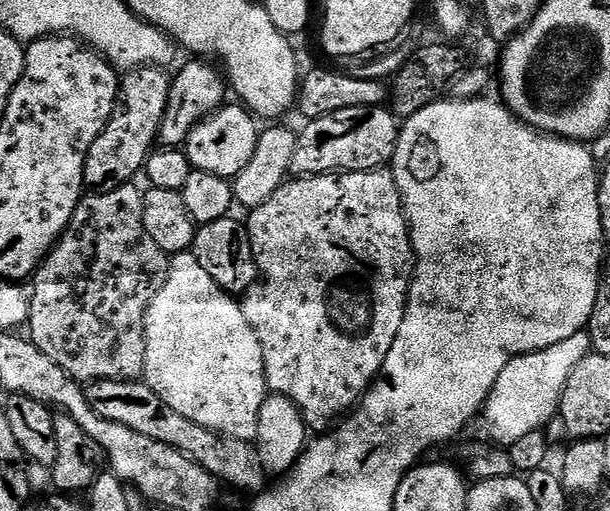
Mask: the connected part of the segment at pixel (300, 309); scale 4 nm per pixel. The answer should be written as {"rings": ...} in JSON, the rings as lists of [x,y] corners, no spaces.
{"rings":[[[381,167],[368,172],[341,172],[329,176],[291,178],[281,185],[264,204],[254,208],[248,216],[251,217],[245,220],[245,227],[247,238],[251,243],[258,279],[246,292],[242,293],[241,307],[245,322],[255,332],[257,342],[263,351],[268,389],[274,395],[291,400],[308,429],[323,427],[326,429],[332,422],[350,413],[362,400],[364,392],[375,383],[379,369],[385,362],[385,354],[389,354],[389,346],[393,346],[393,338],[397,338],[397,330],[401,330],[401,322],[407,305],[407,287],[411,285],[413,253],[411,236],[407,233],[407,219],[403,213],[403,203],[401,194],[397,190],[394,171]]]}

